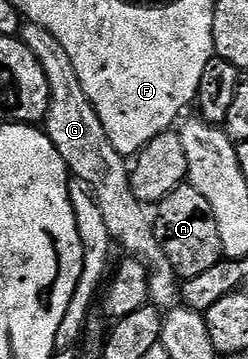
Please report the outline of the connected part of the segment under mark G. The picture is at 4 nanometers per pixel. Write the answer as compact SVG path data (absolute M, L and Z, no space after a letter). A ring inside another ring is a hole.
M23 23L20 39L40 62L44 76L48 78L50 90L50 106L46 111L44 131L49 136L52 146L60 150L60 158L64 158L67 169L75 181L83 184L90 199L96 202L100 210L100 218L104 218L104 226L127 248L131 257L137 258L147 265L150 273L150 300L162 306L165 300L177 301L180 296L178 275L170 269L168 258L156 238L154 222L147 205L141 204L132 190L130 181L131 169L127 157L121 156L108 142L108 134L104 134L104 122L96 114L92 102L88 102L88 94L84 94L84 86L80 86L80 78L72 66L72 58L68 58L68 50L56 42L56 34L48 34L44 26Z

